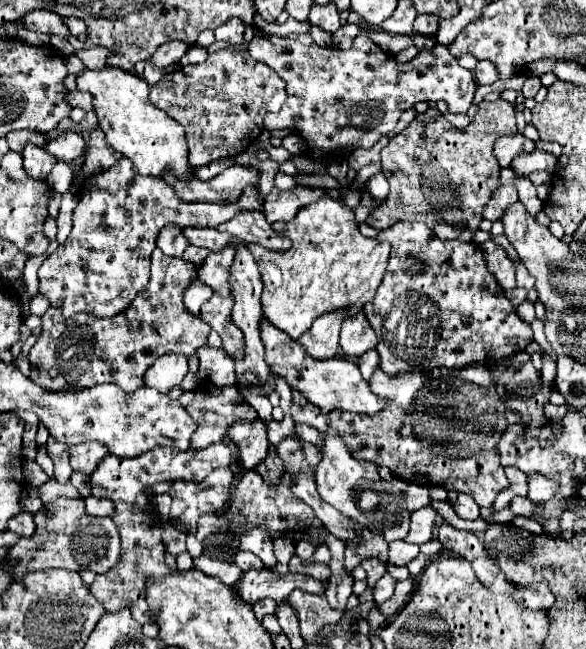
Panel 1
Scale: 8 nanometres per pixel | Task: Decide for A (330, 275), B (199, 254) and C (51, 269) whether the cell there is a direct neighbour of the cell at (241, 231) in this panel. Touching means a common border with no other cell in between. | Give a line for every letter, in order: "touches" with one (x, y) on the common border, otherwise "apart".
A: touches (274, 249)
B: apart
C: touches (236, 213)

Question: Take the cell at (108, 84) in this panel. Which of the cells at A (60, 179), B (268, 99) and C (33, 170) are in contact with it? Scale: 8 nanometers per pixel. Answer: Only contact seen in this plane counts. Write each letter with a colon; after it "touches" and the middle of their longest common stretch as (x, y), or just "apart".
A: apart
B: touches (176, 121)
C: apart

